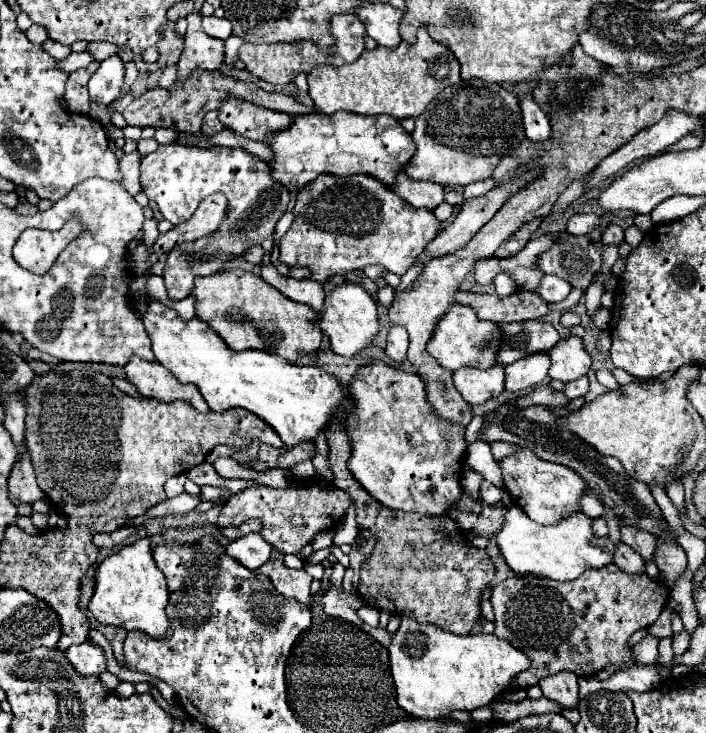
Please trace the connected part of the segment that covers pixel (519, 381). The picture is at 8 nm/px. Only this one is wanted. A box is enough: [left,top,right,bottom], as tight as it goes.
[506,352,550,392]

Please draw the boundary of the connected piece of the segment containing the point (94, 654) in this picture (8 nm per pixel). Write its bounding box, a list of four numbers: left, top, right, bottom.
[64,642,106,676]

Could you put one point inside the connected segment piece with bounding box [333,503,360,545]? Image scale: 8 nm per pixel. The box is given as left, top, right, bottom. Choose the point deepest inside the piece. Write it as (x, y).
(348, 532)

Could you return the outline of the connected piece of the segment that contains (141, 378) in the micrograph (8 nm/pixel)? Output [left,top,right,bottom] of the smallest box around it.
[126,358,208,412]

